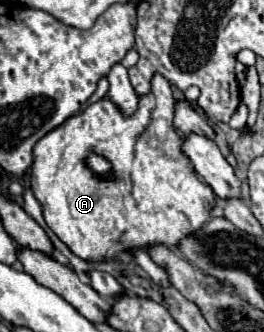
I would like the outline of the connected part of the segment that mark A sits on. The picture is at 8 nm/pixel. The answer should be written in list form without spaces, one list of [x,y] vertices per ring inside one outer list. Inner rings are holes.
[[[154,75],[152,91],[140,97],[136,115],[122,117],[114,103],[100,99],[34,145],[34,163],[30,169],[34,197],[42,205],[48,227],[80,259],[120,259],[120,253],[132,259],[130,251],[150,249],[154,245],[178,249],[182,239],[198,233],[212,219],[210,213],[216,207],[216,195],[212,187],[198,177],[194,167],[190,167],[190,159],[186,159],[182,151],[182,137],[174,127],[174,111],[176,99],[170,83],[162,75]],[[92,151],[110,159],[116,181],[102,181],[92,175],[84,165],[84,157]]]

